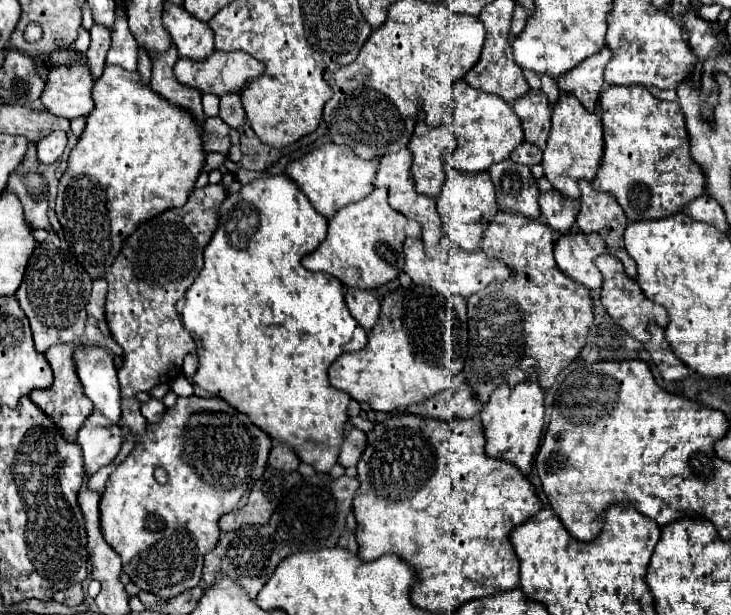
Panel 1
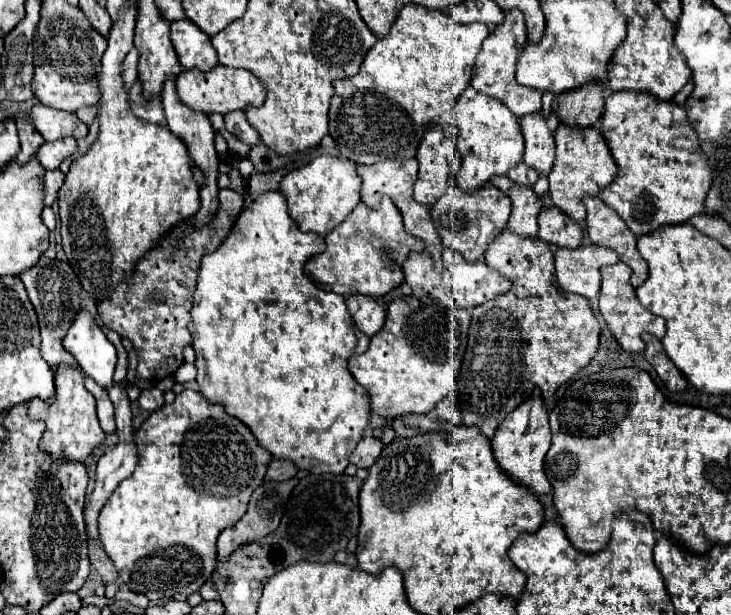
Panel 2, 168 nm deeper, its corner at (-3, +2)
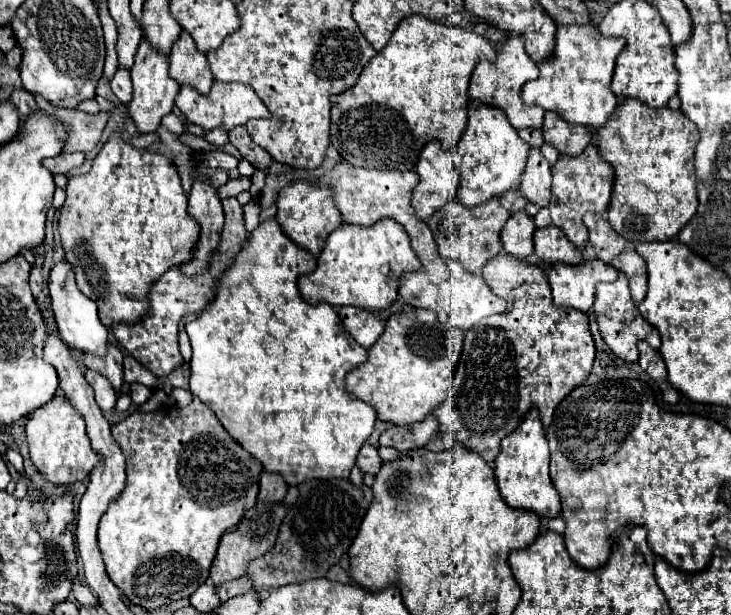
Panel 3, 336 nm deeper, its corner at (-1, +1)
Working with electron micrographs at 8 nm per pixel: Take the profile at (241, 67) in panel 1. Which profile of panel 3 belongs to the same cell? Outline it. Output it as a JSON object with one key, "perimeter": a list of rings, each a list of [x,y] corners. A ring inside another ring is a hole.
{"perimeter":[[[214,81],[208,97],[200,95],[198,91],[194,91],[188,85],[182,85],[180,93],[176,95],[176,107],[182,111],[182,115],[188,119],[188,123],[194,123],[194,125],[202,127],[204,131],[212,131],[216,127],[224,127],[226,131],[230,131],[238,125],[246,125],[250,119],[268,119],[270,117],[270,111],[260,101],[260,97],[254,93],[254,89],[248,85],[242,85],[242,83]]]}

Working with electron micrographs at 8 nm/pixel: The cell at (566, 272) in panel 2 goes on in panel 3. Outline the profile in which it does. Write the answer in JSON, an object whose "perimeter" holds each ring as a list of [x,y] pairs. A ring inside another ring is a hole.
{"perimeter":[[[600,259],[584,261],[580,265],[556,263],[548,275],[554,305],[578,311],[588,311],[594,305],[594,287],[598,283],[614,283],[616,279],[616,269]]]}

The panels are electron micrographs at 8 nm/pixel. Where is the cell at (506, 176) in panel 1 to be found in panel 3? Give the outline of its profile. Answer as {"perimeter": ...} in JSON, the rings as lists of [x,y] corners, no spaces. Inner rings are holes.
{"perimeter":[[[524,211],[510,215],[502,233],[500,233],[504,253],[508,253],[516,259],[526,259],[528,255],[532,255],[534,231],[536,231],[536,225]]]}

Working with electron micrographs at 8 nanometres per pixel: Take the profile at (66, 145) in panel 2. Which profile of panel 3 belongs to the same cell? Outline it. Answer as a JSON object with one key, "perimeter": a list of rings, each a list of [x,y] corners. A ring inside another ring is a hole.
{"perimeter":[[[60,153],[56,157],[44,159],[42,165],[52,173],[68,173],[74,167],[80,167],[84,163],[84,153]]]}

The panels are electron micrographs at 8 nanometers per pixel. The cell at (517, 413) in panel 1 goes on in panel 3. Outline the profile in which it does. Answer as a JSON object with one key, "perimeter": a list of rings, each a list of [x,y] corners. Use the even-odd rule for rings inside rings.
{"perimeter":[[[526,417],[514,433],[502,439],[502,451],[494,467],[496,483],[506,505],[510,505],[512,509],[534,511],[540,517],[558,517],[560,499],[558,491],[550,481],[548,465],[550,465],[550,453],[548,453],[548,441],[544,437],[544,427],[538,417],[536,419]]]}

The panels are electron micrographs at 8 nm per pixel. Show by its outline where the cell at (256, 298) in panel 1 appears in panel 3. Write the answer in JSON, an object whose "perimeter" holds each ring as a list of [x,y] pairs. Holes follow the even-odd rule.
{"perimeter":[[[268,219],[250,233],[234,265],[224,271],[216,299],[196,321],[186,325],[192,343],[192,395],[216,413],[226,431],[254,459],[260,459],[264,471],[282,475],[288,485],[312,479],[346,479],[376,421],[376,411],[368,403],[352,399],[344,387],[348,369],[364,363],[366,349],[344,331],[332,305],[308,305],[298,291],[298,277],[314,269],[316,259],[292,243],[276,219]]]}

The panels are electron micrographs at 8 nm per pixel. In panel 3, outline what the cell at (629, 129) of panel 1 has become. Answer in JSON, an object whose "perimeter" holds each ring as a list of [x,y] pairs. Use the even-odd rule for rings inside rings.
{"perimeter":[[[626,99],[616,115],[596,135],[596,147],[614,167],[614,191],[608,207],[612,229],[632,241],[670,241],[696,213],[694,151],[698,131],[682,111],[652,109],[638,99]]]}

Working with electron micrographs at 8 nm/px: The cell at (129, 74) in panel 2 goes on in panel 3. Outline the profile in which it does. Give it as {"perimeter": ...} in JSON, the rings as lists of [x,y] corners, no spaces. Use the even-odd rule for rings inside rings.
{"perimeter":[[[118,69],[114,79],[110,81],[110,87],[114,91],[114,95],[124,103],[128,105],[132,101],[132,81],[130,81],[130,73],[126,69]]]}

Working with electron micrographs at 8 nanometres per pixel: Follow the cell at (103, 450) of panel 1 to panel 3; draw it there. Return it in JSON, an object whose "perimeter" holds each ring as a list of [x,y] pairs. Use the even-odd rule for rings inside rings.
{"perimeter":[[[86,369],[84,371],[84,377],[88,379],[88,385],[94,389],[94,395],[96,395],[96,403],[102,411],[112,411],[114,405],[116,405],[116,391],[112,391],[112,383],[108,383],[108,379],[104,379],[104,375],[100,375],[98,371],[90,371]]]}

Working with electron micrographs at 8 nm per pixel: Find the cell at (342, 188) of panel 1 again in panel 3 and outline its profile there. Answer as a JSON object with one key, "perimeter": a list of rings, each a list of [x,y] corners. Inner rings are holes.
{"perimeter":[[[292,183],[284,187],[278,195],[278,213],[276,221],[282,227],[282,231],[302,249],[310,251],[314,257],[320,255],[328,235],[336,231],[342,225],[342,215],[334,205],[332,189],[330,187],[318,187],[314,183]]]}

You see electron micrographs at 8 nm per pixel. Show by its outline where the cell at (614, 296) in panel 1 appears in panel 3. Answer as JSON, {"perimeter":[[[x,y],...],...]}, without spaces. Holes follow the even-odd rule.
{"perimeter":[[[624,273],[618,275],[616,283],[600,283],[596,287],[596,301],[594,301],[594,315],[596,323],[600,329],[600,335],[604,343],[612,349],[612,353],[624,361],[638,361],[638,341],[648,341],[652,349],[660,347],[660,333],[656,327],[652,327],[636,309],[634,301],[630,299],[630,289],[628,289],[628,279]]]}

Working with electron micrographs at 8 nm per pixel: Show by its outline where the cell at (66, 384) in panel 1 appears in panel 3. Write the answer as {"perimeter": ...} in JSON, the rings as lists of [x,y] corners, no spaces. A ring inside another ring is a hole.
{"perimeter":[[[56,395],[50,403],[46,403],[44,407],[40,407],[30,415],[26,423],[26,439],[28,439],[28,451],[30,451],[34,469],[48,483],[56,487],[68,487],[82,481],[100,463],[100,457],[90,447],[84,419],[66,401],[64,395]]]}

